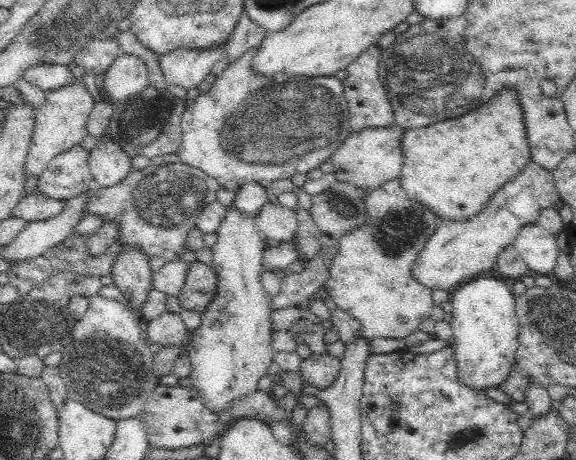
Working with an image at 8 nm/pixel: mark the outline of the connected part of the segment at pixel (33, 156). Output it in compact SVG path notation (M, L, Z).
M77 78L71 85L46 92L45 103L36 109L34 133L25 159L23 170L28 179L32 175L39 177L40 173L47 169L53 157L82 142L87 135L86 123L95 103L85 88L82 78Z

